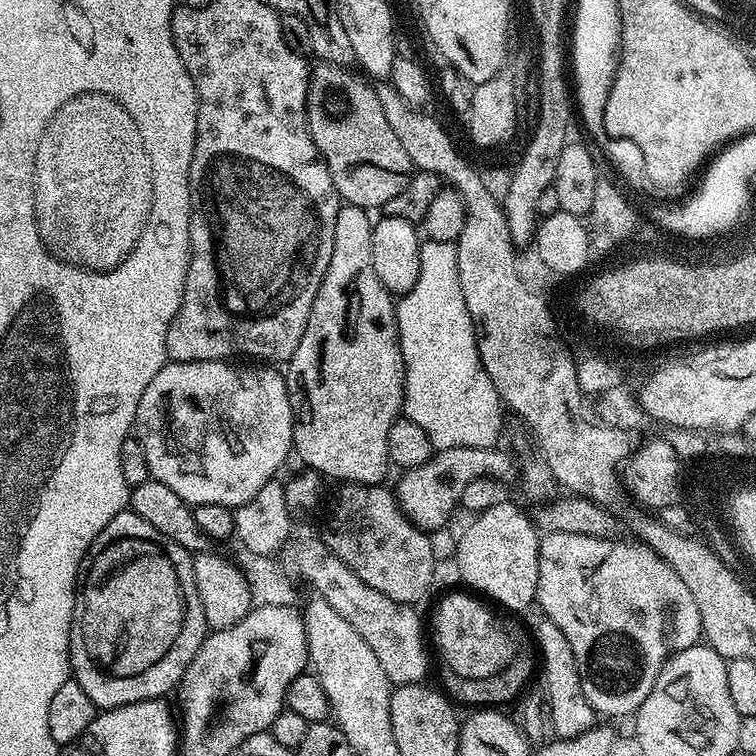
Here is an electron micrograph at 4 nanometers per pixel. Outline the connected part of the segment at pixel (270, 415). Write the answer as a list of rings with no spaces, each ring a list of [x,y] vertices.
[[[195,360],[194,362],[169,362],[164,365],[158,374],[154,374],[154,382],[146,386],[146,394],[142,394],[142,402],[138,402],[136,422],[134,425],[135,439],[140,441],[142,450],[146,450],[146,462],[151,479],[162,482],[178,494],[190,506],[197,504],[217,504],[233,510],[241,508],[266,482],[270,482],[276,475],[276,471],[284,464],[284,459],[290,456],[292,447],[292,403],[288,397],[288,385],[285,377],[275,372],[272,366],[256,366],[260,368],[235,368],[235,363],[228,360]]]

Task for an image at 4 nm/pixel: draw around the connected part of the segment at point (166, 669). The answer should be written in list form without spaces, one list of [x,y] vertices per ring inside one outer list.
[[[131,510],[120,512],[94,538],[94,542],[88,547],[88,553],[80,563],[80,574],[78,577],[78,587],[76,590],[76,601],[72,611],[72,625],[70,626],[70,642],[68,643],[68,658],[70,661],[70,672],[74,679],[80,683],[82,690],[90,694],[90,698],[96,704],[97,709],[107,710],[126,706],[134,702],[143,700],[158,700],[167,697],[168,691],[179,689],[180,680],[184,677],[184,672],[190,666],[194,654],[198,654],[198,646],[202,646],[206,633],[209,631],[206,618],[202,614],[202,602],[198,598],[198,590],[194,586],[194,570],[192,569],[193,553],[186,551],[182,546],[178,546],[170,538],[158,534],[150,522],[142,522],[138,514]]]

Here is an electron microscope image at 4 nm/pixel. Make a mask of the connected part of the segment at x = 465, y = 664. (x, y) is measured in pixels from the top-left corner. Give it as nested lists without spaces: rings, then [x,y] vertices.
[[[452,592],[437,602],[432,612],[430,640],[440,647],[443,667],[447,671],[462,678],[490,678],[509,663],[514,647],[503,626],[496,621],[495,614],[487,608],[489,605],[483,599],[464,592]]]

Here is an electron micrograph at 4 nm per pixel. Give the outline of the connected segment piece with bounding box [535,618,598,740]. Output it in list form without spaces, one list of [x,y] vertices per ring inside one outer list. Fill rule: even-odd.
[[[540,618],[536,624],[536,644],[538,676],[546,682],[547,687],[547,719],[550,721],[551,731],[559,739],[565,740],[590,730],[592,725],[597,723],[598,714],[590,706],[590,702],[586,702],[586,694],[582,694],[582,682],[578,674],[578,666],[574,662],[574,650],[570,650],[570,642],[566,642],[566,634],[562,634],[562,630],[554,626],[554,622]]]

